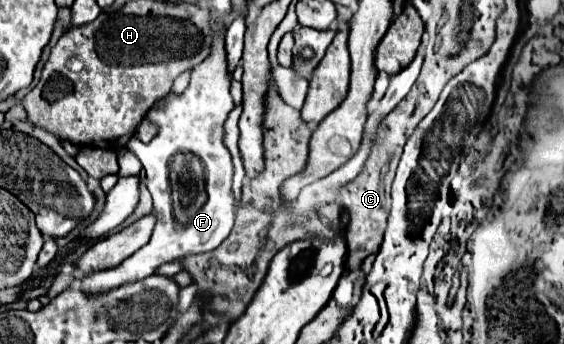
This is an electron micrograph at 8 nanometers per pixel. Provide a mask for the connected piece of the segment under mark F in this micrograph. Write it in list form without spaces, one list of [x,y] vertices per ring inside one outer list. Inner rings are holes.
[[[217,25],[213,29],[213,49],[211,55],[199,63],[191,71],[191,83],[179,99],[171,99],[167,107],[159,111],[149,111],[147,117],[157,123],[159,133],[151,143],[144,144],[135,136],[127,145],[127,149],[143,163],[145,169],[145,185],[153,195],[153,205],[157,213],[157,225],[147,245],[127,257],[123,263],[95,271],[81,281],[81,291],[85,295],[101,295],[111,289],[117,289],[127,283],[141,281],[153,275],[161,265],[185,259],[187,255],[207,253],[213,251],[223,243],[223,239],[233,229],[233,193],[231,193],[231,179],[233,179],[233,163],[227,147],[223,145],[223,123],[233,109],[233,99],[229,95],[231,77],[227,75],[227,59],[223,51],[223,33],[219,33]],[[177,153],[191,153],[201,163],[201,185],[197,179],[193,185],[185,185],[183,177],[171,167],[173,157]]]

